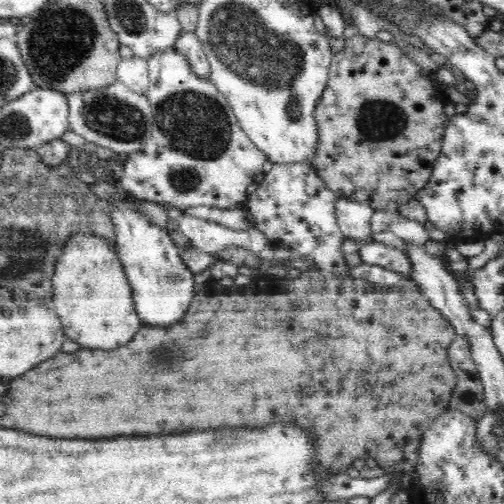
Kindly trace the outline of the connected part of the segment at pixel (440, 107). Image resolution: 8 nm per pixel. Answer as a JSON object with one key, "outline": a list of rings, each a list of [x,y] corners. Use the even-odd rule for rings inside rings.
{"outline":[[[352,36],[345,40],[345,48],[335,54],[329,67],[328,83],[320,101],[317,102],[316,129],[318,129],[317,152],[314,154],[310,166],[318,176],[336,193],[337,198],[348,198],[356,202],[368,203],[374,211],[398,211],[402,204],[415,198],[415,194],[427,184],[431,177],[435,161],[440,157],[443,132],[447,125],[448,117],[444,112],[445,101],[440,100],[444,88],[436,78],[427,70],[420,68],[414,61],[406,56],[406,48],[400,48],[394,43],[383,42],[380,38],[366,38],[366,36]]]}

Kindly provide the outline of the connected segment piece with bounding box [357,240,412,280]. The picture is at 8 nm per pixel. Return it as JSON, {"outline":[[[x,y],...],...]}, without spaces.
{"outline":[[[372,240],[368,244],[361,245],[357,252],[362,262],[383,266],[388,270],[403,274],[405,280],[411,280],[412,263],[408,255],[398,248]]]}

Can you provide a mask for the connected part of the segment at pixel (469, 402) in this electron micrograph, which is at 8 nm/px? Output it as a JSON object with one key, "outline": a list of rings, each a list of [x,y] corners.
{"outline":[[[457,336],[447,348],[447,353],[456,377],[456,384],[449,398],[449,408],[478,421],[486,414],[487,406],[478,369],[469,353],[469,340]]]}

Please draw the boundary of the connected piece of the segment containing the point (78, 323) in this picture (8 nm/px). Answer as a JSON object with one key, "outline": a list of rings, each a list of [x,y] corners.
{"outline":[[[74,234],[63,246],[63,252],[56,261],[54,274],[51,277],[53,294],[49,302],[63,323],[65,335],[84,348],[114,350],[128,344],[134,338],[134,334],[141,329],[142,322],[135,311],[132,289],[116,247],[106,238],[91,234]]]}

